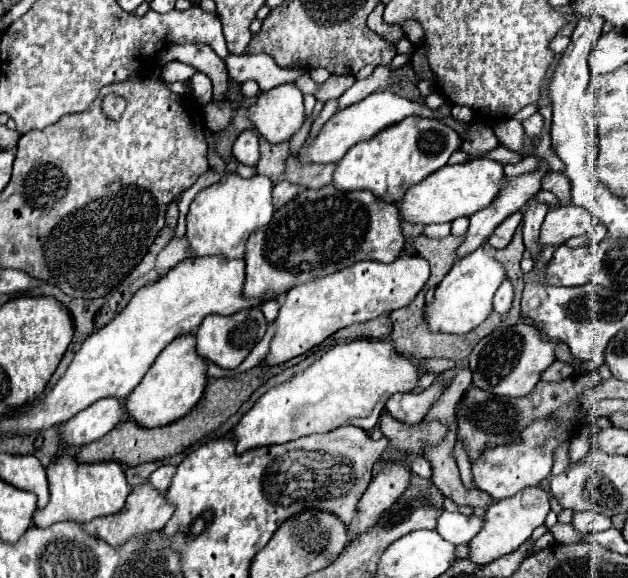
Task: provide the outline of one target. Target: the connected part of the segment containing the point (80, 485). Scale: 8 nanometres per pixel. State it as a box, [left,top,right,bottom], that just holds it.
[34,456,132,528]

